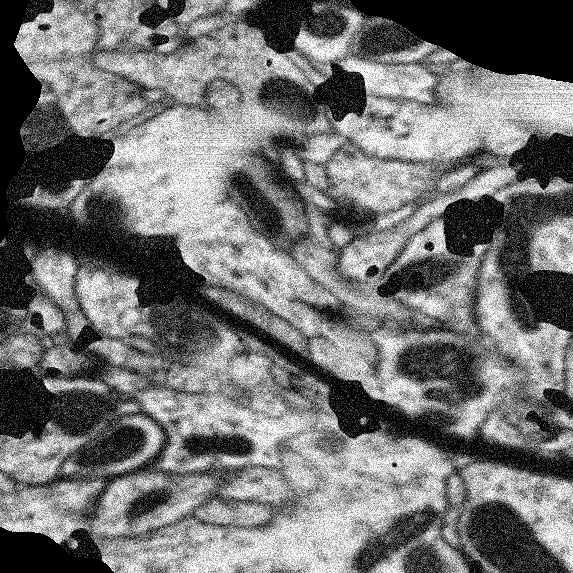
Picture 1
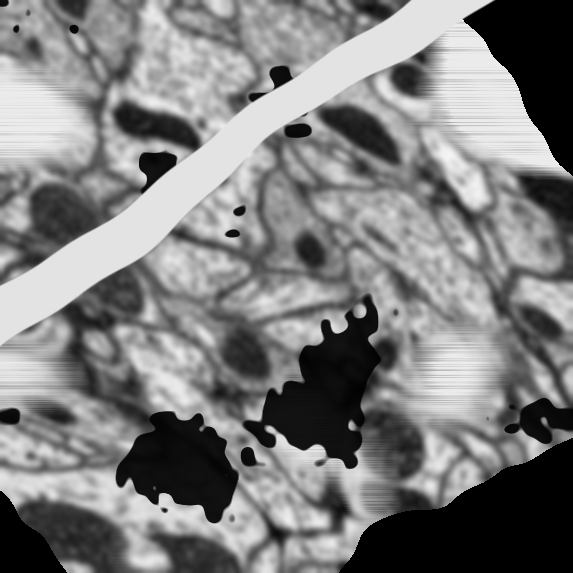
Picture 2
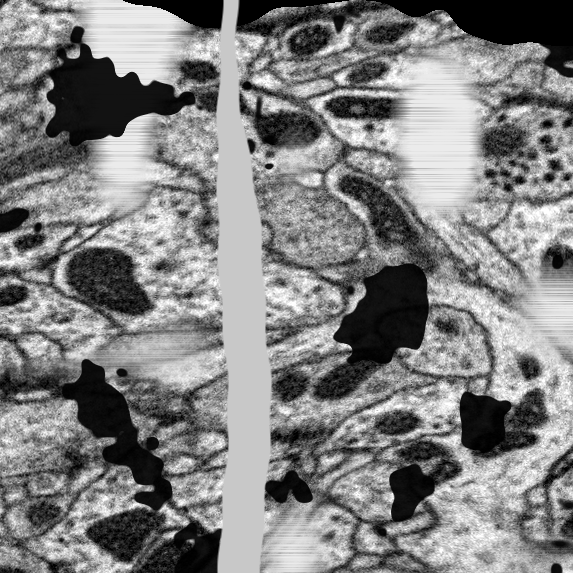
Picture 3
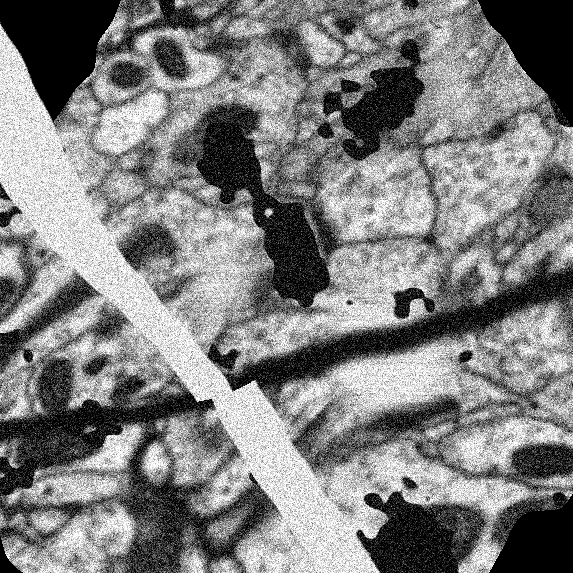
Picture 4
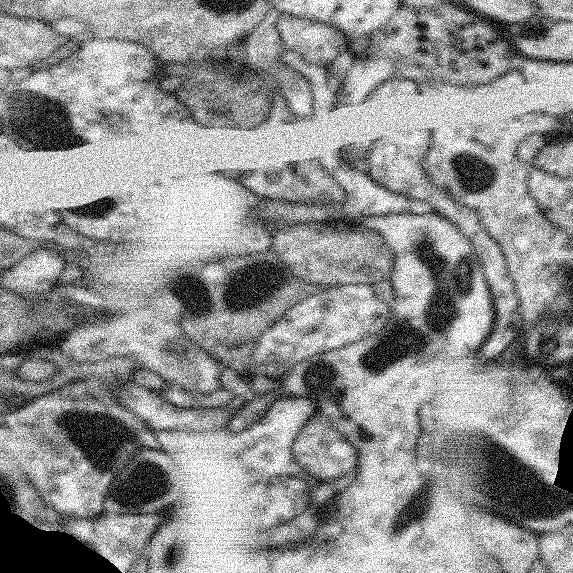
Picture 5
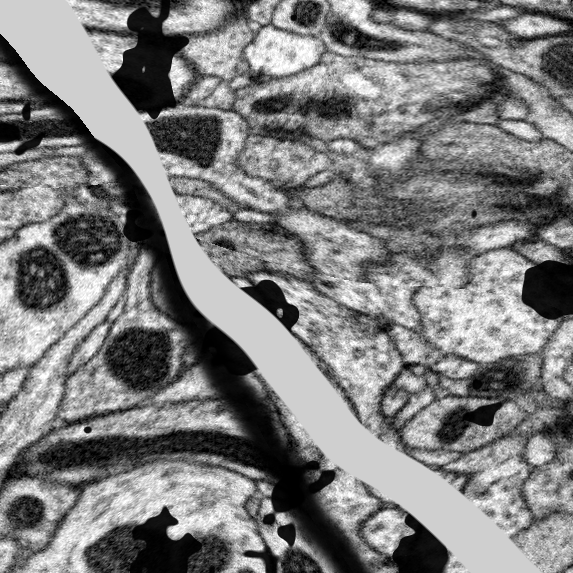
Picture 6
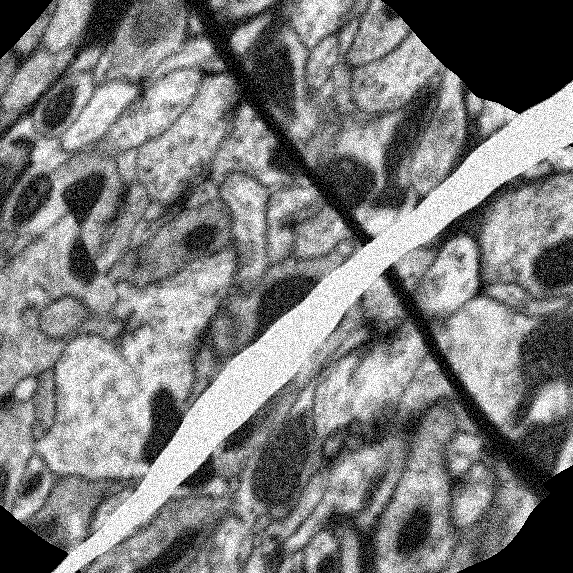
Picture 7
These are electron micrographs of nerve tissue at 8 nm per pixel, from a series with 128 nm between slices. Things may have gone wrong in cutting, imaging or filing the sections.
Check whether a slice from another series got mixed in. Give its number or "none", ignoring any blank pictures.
none

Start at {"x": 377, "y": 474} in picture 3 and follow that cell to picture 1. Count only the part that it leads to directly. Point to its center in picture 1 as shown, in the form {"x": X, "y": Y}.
{"x": 302, "y": 475}

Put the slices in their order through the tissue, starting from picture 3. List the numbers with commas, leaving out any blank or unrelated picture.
3, 5, 1, 7, 2, 4, 6

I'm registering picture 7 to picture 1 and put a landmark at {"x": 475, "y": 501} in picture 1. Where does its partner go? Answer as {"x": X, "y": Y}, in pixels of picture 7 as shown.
{"x": 515, "y": 282}

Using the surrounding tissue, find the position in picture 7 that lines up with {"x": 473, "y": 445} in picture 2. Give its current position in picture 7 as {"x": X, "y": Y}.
{"x": 338, "y": 83}

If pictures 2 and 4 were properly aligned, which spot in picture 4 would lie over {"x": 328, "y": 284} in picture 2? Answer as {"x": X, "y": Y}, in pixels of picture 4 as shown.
{"x": 251, "y": 297}

